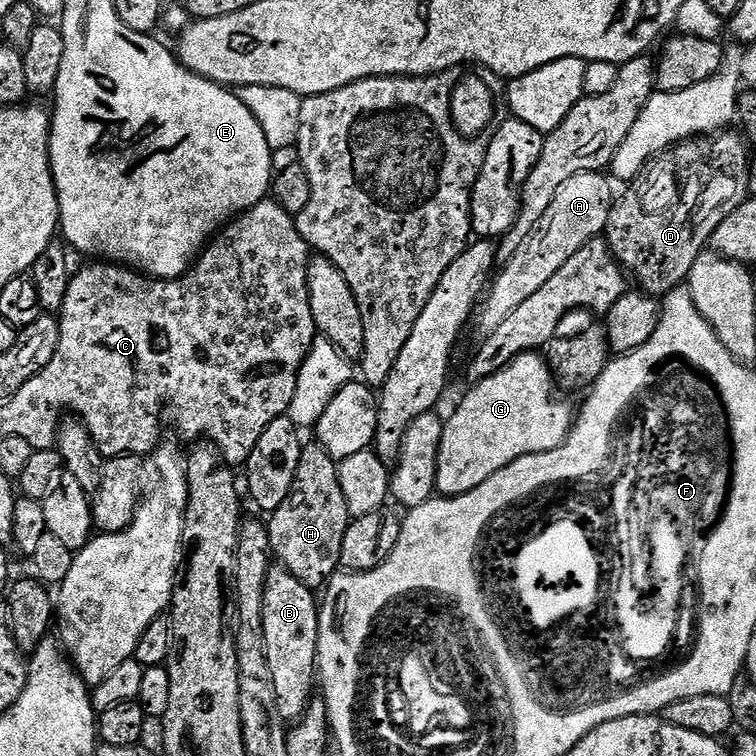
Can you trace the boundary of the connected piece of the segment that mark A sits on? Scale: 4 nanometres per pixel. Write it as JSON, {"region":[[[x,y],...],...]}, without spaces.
{"region":[[[583,172],[574,174],[574,178],[562,182],[562,186],[558,186],[550,206],[546,206],[546,214],[542,214],[542,222],[538,222],[538,226],[534,226],[534,230],[530,234],[530,238],[526,238],[526,242],[522,242],[522,246],[518,246],[514,258],[503,261],[502,267],[495,273],[474,320],[477,337],[483,338],[494,334],[494,330],[498,330],[498,326],[502,326],[502,322],[506,322],[506,318],[510,318],[510,314],[514,314],[514,310],[518,310],[518,306],[522,306],[522,302],[526,302],[526,298],[532,297],[541,286],[546,286],[546,282],[550,282],[550,278],[554,278],[554,274],[558,274],[558,270],[562,270],[562,266],[566,266],[566,262],[570,262],[570,258],[574,258],[574,254],[578,254],[578,250],[582,250],[582,246],[586,246],[586,242],[605,235],[614,199],[611,183],[613,184],[613,181],[604,172]]]}

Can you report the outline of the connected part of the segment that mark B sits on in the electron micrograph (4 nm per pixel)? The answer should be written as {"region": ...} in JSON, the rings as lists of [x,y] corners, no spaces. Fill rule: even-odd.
{"region":[[[269,567],[262,630],[266,630],[266,662],[270,662],[270,675],[274,677],[274,702],[278,702],[278,714],[286,722],[299,720],[314,698],[314,685],[318,680],[318,626],[322,615],[321,609],[316,609],[316,596],[313,589],[298,582],[285,568]]]}

